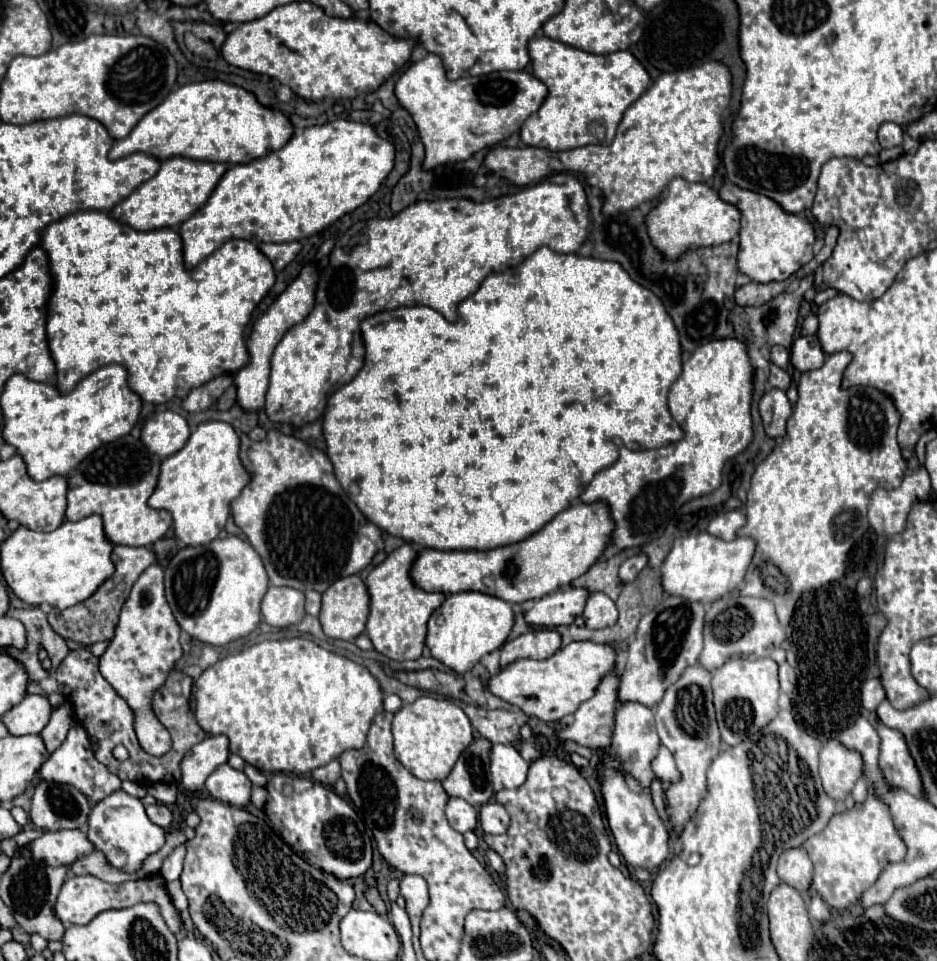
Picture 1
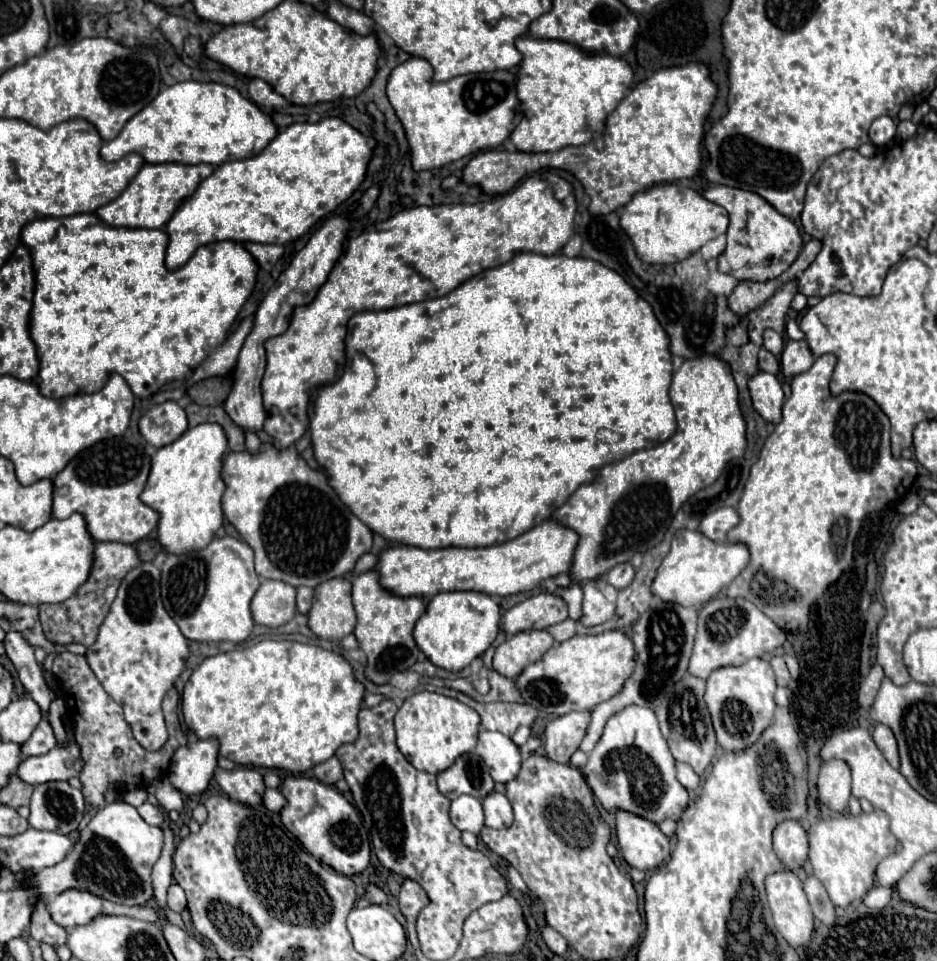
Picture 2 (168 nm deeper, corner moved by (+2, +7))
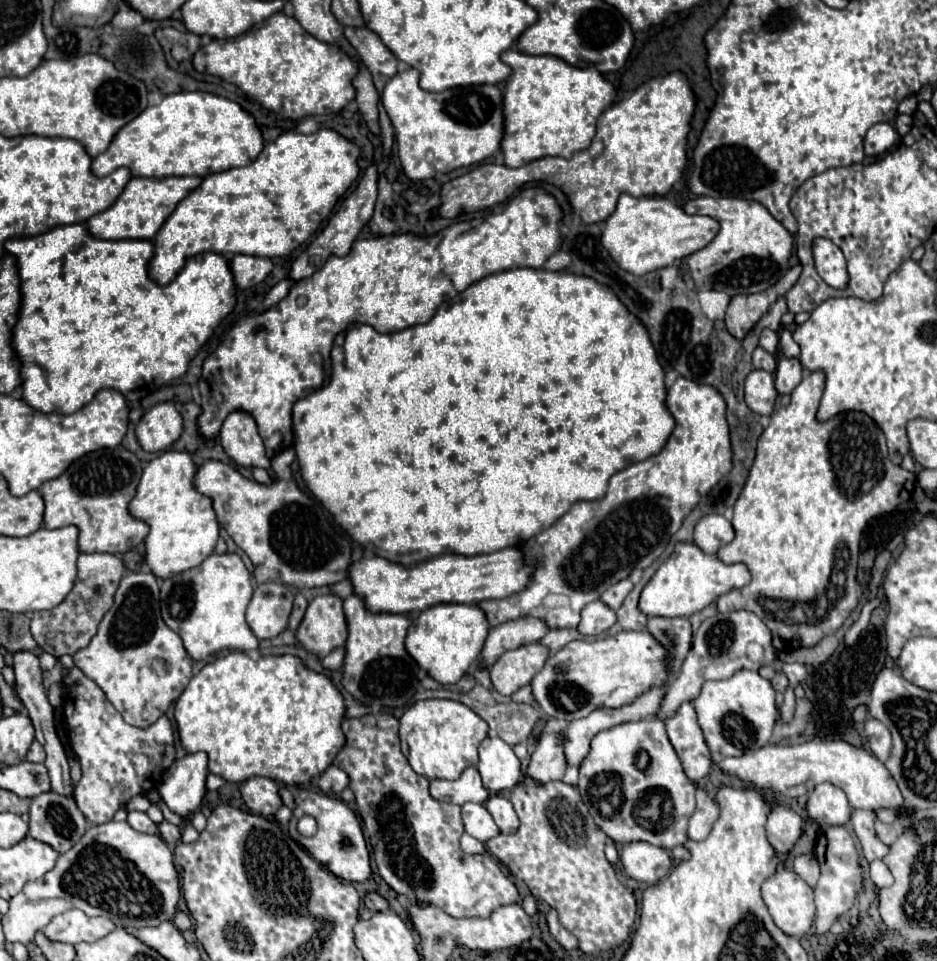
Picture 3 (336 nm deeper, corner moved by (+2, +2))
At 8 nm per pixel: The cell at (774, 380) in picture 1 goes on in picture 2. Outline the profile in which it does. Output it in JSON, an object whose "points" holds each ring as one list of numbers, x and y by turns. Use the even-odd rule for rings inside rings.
{"points":[[762,349,760,351,760,355,758,355,758,365,760,365,760,369,762,371,766,371,766,373,772,373,772,375,778,375,780,373,780,363,778,363,778,359,770,353,770,351,766,351,766,349]]}

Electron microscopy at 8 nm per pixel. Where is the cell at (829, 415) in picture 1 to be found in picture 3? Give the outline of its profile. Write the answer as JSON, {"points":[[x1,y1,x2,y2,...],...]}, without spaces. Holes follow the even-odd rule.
{"points":[[810,372,792,392,792,402,788,406,782,406,778,410,772,412,770,416,770,424,768,428,762,432,760,440,758,440,758,446,756,446,756,458,754,458,754,464,750,468,750,474,746,478,746,484,734,504,734,518,732,518,732,526,734,526,734,532,736,532,736,538,722,546,718,550,716,556,720,556,720,560,724,560,724,564,746,564,750,574,752,574,752,582,744,588,738,588,738,590,732,590,724,596,720,596,716,600,716,606,718,606,718,612,732,612,732,610,748,610,748,612,754,612,758,618,764,620,764,624,770,628,772,632,772,644,776,650,796,650,796,648,812,648,816,646,824,636,830,636,834,634,842,624,844,620,850,616,850,612,856,608,858,604,858,598,862,594,862,584,858,584,856,580,856,570,858,570,858,554,860,554,860,536,862,536,862,530,866,528,868,520,880,516,880,514,888,514,892,512,898,504,906,502,914,488,916,488,916,474,904,470,902,466,896,466,888,460,888,448,886,448,886,438,882,434,882,430,878,430,878,426,874,424,872,418,868,418,866,414,862,412,844,412,844,414,838,414,834,416,832,420,828,422,818,422,816,420,816,410,818,410,818,404,820,404,820,398,822,398,822,388,824,388,824,374,822,372]]}

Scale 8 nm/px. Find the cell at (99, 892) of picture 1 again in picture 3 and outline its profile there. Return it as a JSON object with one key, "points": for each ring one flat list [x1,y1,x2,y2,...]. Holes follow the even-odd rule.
{"points":[[68,910,50,920,44,928,48,940,80,944,80,942,96,942,112,932,116,926,108,918,90,918,80,910]]}

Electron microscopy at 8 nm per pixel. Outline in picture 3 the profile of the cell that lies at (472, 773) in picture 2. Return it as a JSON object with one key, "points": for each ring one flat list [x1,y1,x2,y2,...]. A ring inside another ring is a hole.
{"points":[[466,768,458,780,432,780,430,796,442,802,466,804,466,802,486,802,488,790,482,786,482,778,476,768]]}

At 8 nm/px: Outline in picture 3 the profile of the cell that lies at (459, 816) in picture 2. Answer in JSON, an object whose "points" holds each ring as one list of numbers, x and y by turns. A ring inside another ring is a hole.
{"points":[[464,804,462,806,462,818,464,818,464,828,470,836,478,838,480,842,488,842,490,838,498,836,498,826,486,806,482,804]]}

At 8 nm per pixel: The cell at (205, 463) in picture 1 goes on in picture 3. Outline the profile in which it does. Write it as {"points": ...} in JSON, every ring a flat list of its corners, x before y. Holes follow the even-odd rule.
{"points":[[176,450,162,452,144,468,136,496,128,506,136,520,142,520,150,526,150,532,144,540,144,560,156,578,186,572,188,568,202,564,214,552,220,526,212,500,194,488,194,474,196,464,192,462,190,454]]}

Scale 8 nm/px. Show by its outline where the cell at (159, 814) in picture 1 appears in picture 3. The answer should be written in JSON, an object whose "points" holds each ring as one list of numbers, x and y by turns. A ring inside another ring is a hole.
{"points":[[128,812,128,820,126,820,134,830,144,832,144,834,158,834,158,826,148,818,148,814,144,812]]}

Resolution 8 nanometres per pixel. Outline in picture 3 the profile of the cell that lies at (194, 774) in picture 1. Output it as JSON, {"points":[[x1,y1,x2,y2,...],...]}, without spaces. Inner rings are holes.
{"points":[[204,752,188,754,182,760,172,764,168,772,164,772,164,780,160,784,160,794,166,806,186,818,190,816,204,798,206,792,206,776,208,776,208,756]]}

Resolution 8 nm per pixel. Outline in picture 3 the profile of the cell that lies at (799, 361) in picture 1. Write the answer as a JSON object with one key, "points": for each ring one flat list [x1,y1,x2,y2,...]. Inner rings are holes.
{"points":[[780,358,774,374,774,388,778,394,790,394,802,380,802,366,798,358]]}

